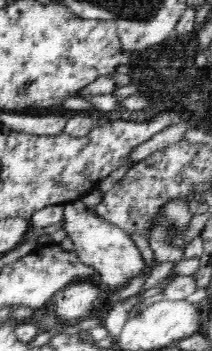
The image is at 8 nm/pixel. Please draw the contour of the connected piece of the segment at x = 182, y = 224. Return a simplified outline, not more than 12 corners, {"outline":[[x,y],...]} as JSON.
{"outline":[[172,199],[153,218],[148,242],[156,263],[178,263],[173,235],[189,227],[188,202]]}

